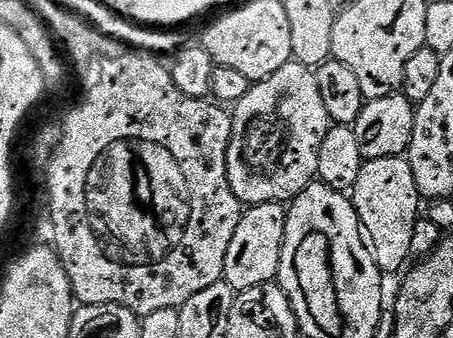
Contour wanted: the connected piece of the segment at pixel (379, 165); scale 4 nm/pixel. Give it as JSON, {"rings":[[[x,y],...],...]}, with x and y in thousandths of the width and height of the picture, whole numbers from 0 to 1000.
{"rings":[[[898,464],[823,467],[806,476],[795,494],[795,518],[773,583],[817,707],[817,728],[839,796],[848,805],[890,802],[903,784],[901,760],[912,760],[916,663],[932,642],[932,577]]]}

